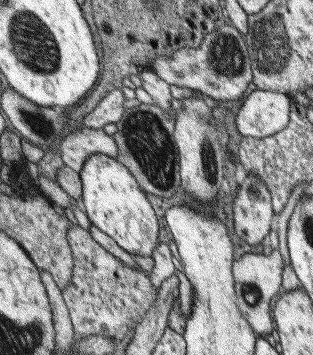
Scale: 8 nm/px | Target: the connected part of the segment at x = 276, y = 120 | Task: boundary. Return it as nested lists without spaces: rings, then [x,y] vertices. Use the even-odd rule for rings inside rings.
[[[268,90],[251,91],[238,109],[235,124],[241,136],[264,138],[282,130],[289,121],[289,104],[292,99],[286,94]]]

